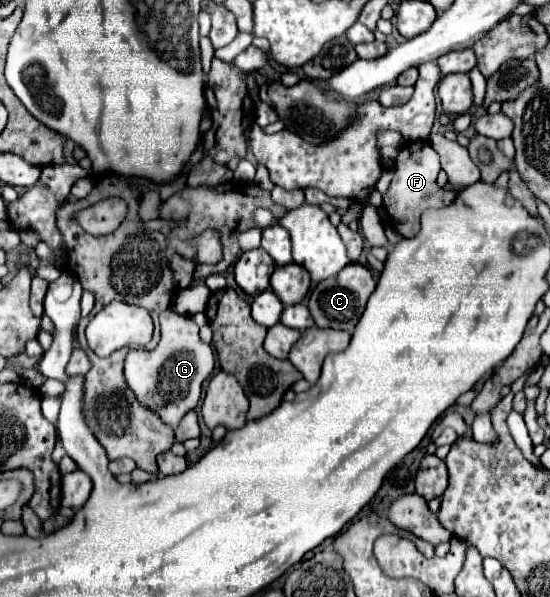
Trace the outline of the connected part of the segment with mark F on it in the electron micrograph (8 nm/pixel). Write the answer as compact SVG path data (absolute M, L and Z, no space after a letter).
M415 141L411 145L407 145L395 161L395 177L393 177L387 193L383 195L383 207L393 225L409 225L409 237L415 237L419 233L421 211L447 207L457 197L457 191L443 189L437 185L439 171L441 171L441 167L437 161L437 153L431 147L431 143L425 143L425 141Z

